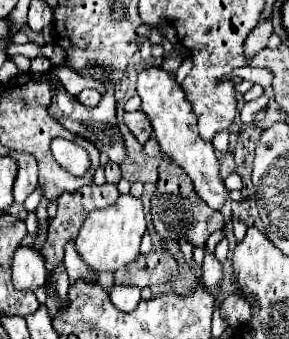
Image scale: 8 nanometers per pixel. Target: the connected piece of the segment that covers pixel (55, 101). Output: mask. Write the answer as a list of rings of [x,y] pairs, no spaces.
[[[54,83],[52,85],[52,103],[48,105],[48,115],[50,117],[56,117],[56,121],[68,129],[70,133],[76,133],[84,139],[88,139],[92,145],[96,145],[98,151],[104,151],[110,161],[114,163],[122,163],[124,161],[124,155],[126,155],[126,149],[124,149],[124,141],[122,141],[122,135],[118,131],[118,125],[116,125],[116,101],[114,101],[114,85],[108,85],[104,83],[108,93],[102,97],[100,105],[98,107],[84,107],[78,103],[78,99],[74,95],[70,95],[64,85],[60,83]]]

